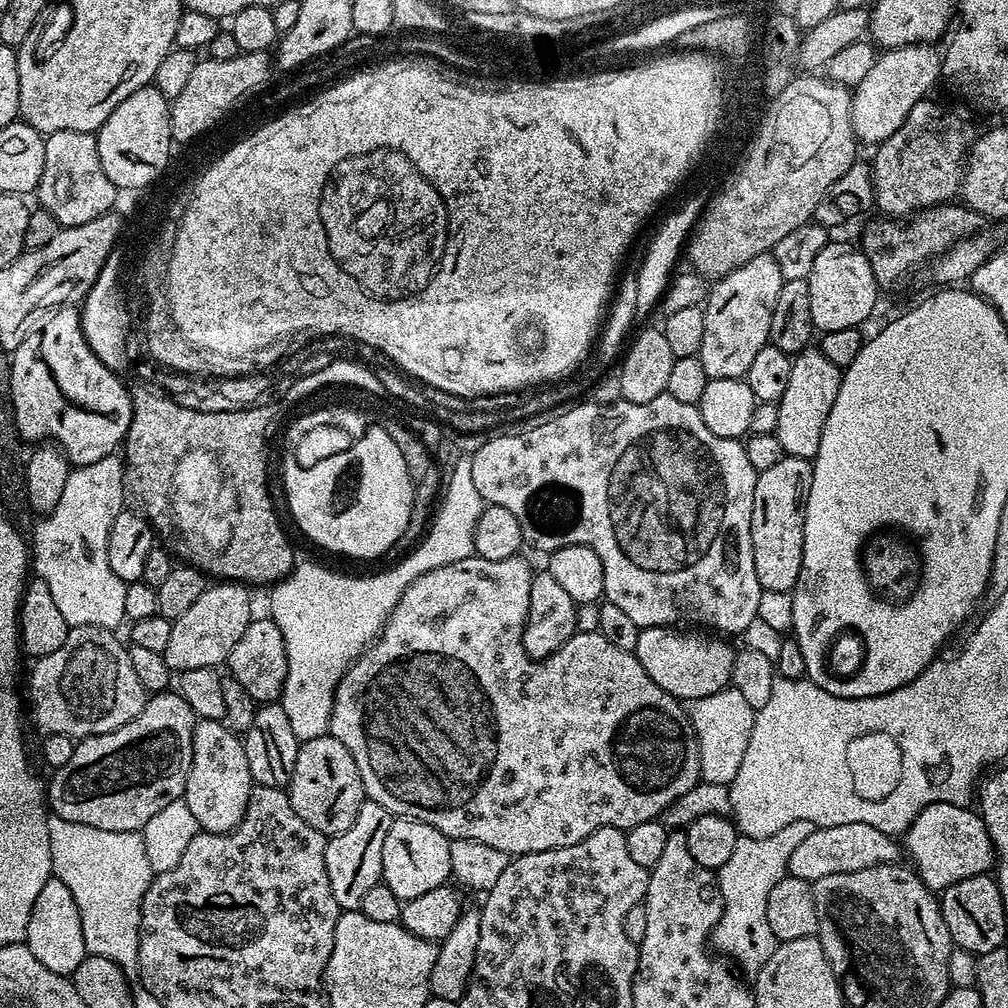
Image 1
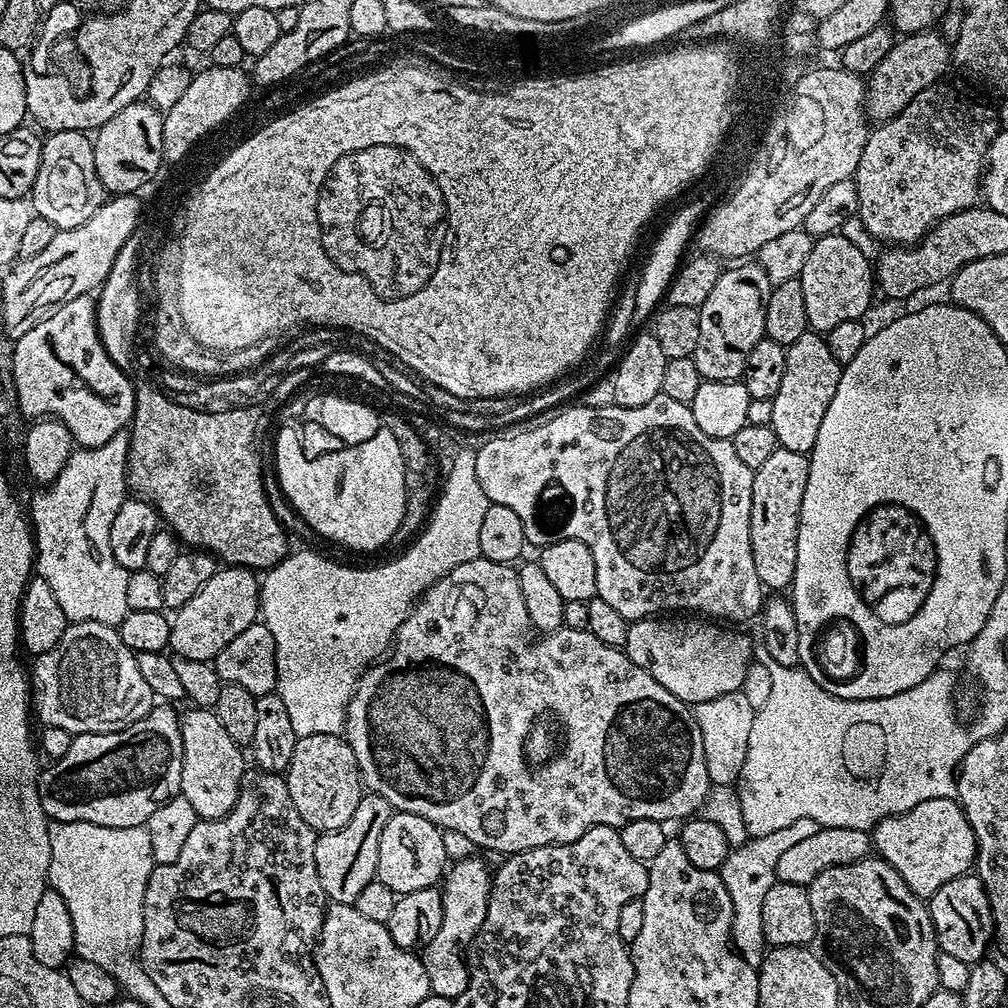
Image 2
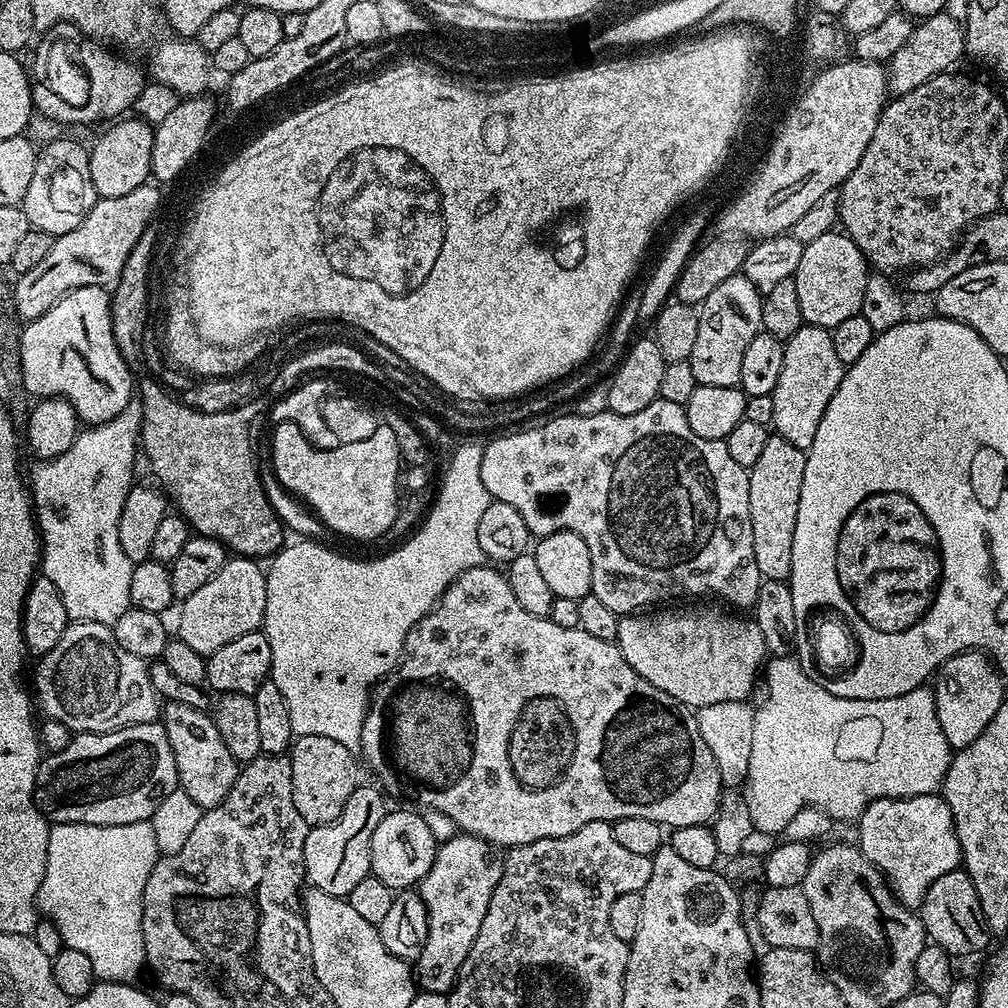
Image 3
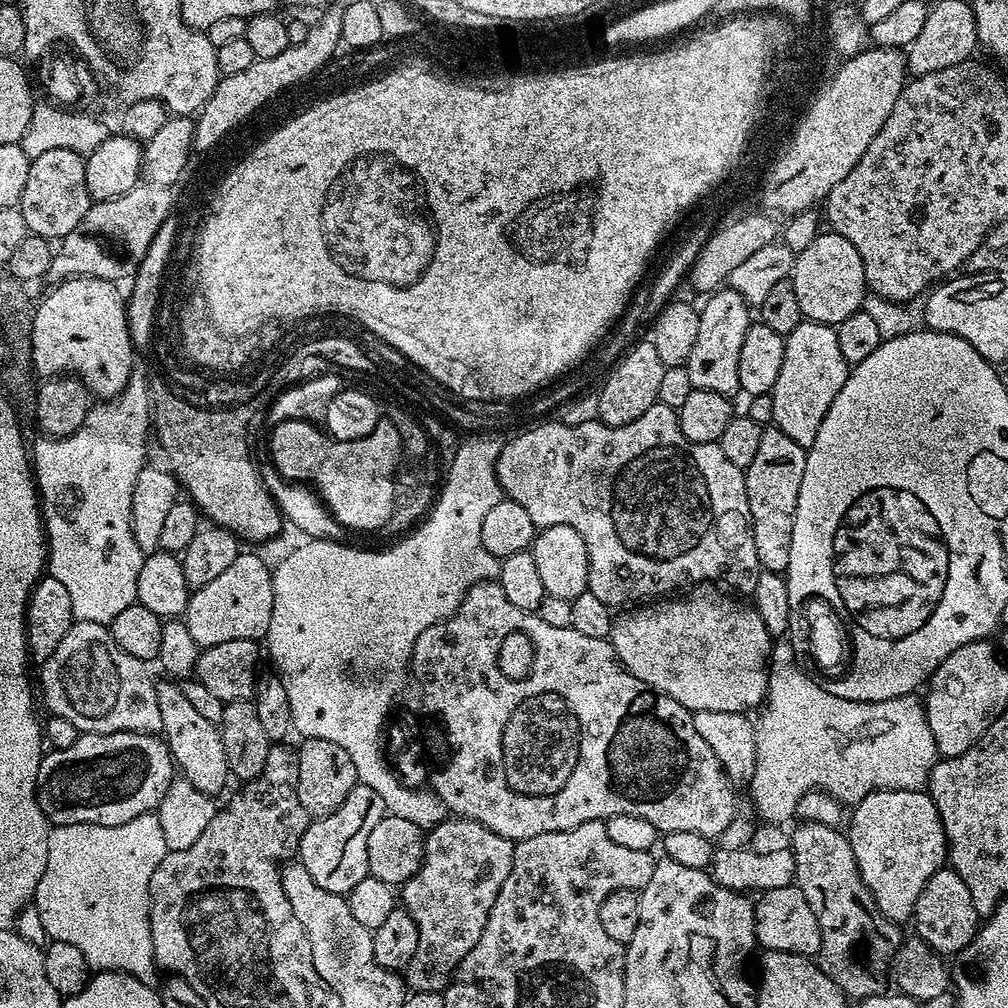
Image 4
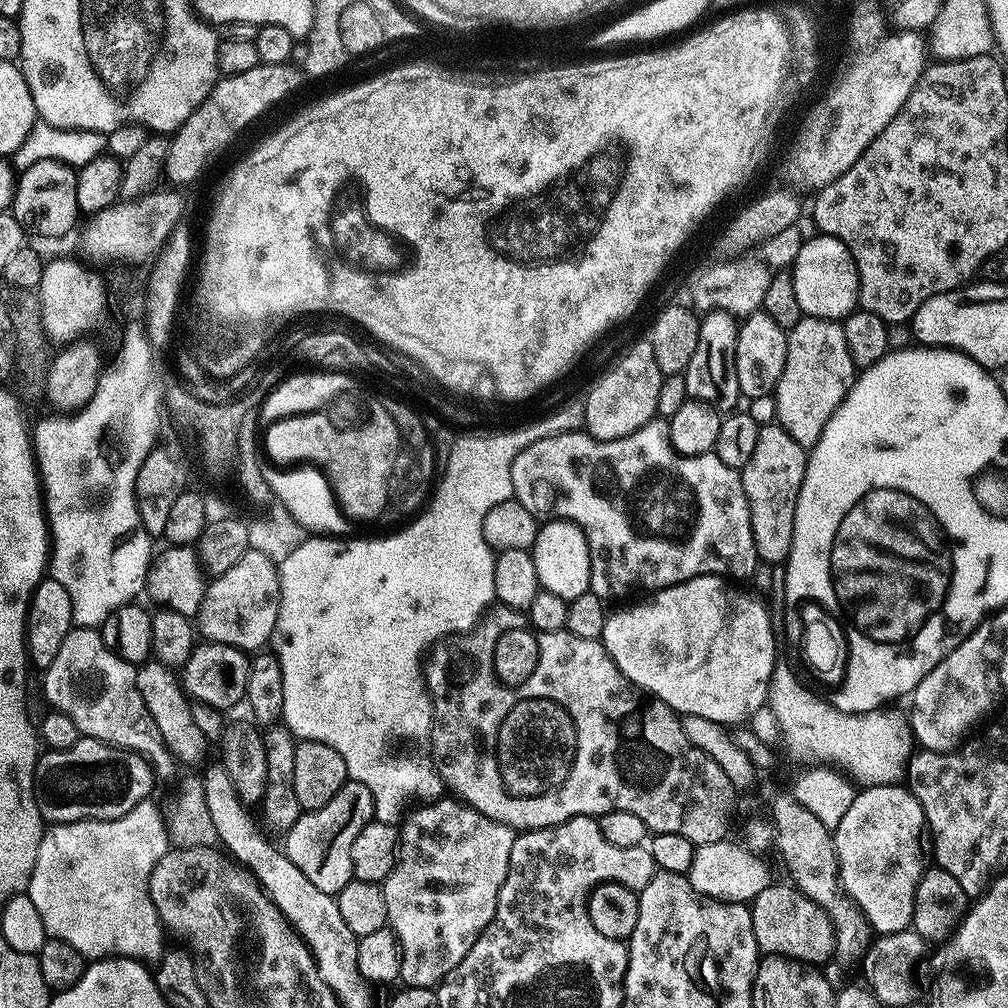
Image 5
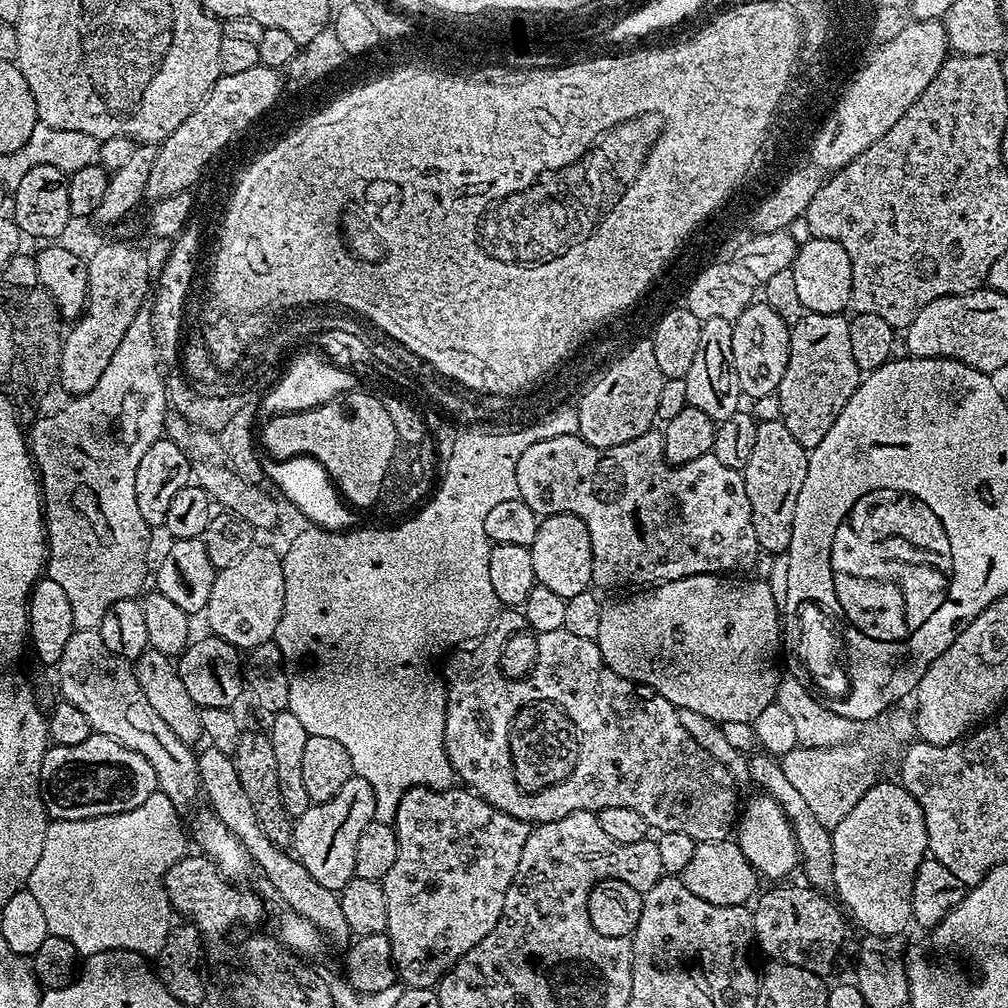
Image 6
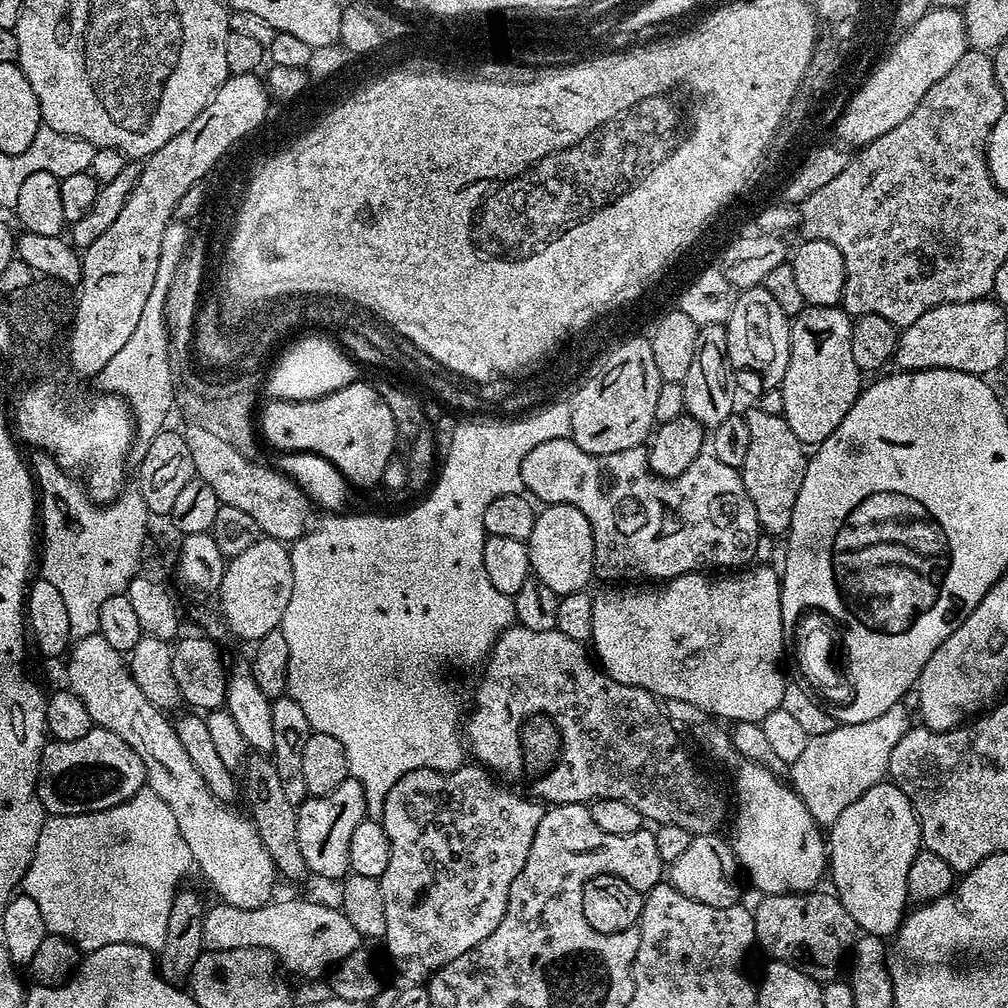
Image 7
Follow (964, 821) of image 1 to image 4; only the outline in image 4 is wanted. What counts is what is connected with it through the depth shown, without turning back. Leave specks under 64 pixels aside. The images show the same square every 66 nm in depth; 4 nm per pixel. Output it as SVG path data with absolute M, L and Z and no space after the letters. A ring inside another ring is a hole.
M880 790L858 801L851 812L852 821L846 827L846 835L864 885L876 899L877 909L885 918L893 922L907 921L918 902L918 894L922 894L922 886L926 886L926 882L930 882L933 874L945 867L948 860L948 839L932 797L924 790Z

